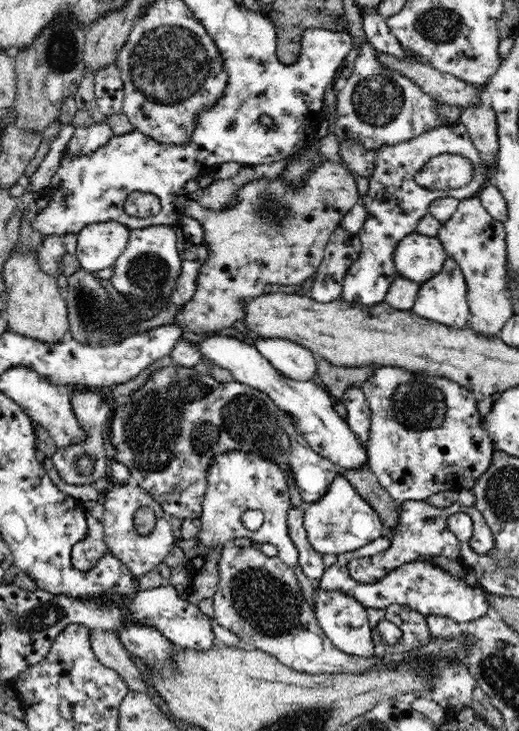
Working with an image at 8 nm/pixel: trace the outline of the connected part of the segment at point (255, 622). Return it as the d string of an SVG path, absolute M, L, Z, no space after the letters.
M224 546L220 554L219 585L213 594L213 621L226 630L236 634L243 643L260 649L292 670L308 674L362 674L376 669L380 665L380 657L361 657L343 653L325 636L314 611L310 609L302 594L294 568L288 567L279 556L270 557L253 546Z

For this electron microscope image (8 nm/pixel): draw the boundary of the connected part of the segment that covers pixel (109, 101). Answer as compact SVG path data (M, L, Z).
M116 63L94 72L94 93L100 110L106 116L116 114L124 102L123 79Z

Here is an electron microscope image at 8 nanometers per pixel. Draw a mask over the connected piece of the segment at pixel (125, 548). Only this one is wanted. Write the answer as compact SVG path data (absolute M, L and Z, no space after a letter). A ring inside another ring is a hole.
M132 482L111 483L109 489L105 492L103 501L103 531L105 532L104 540L107 544L107 550L110 550L112 555L116 555L116 557L120 558L121 562L127 566L128 570L130 570L136 578L148 574L150 570L157 570L158 565L164 562L164 557L169 553L170 548L177 544L169 519L161 509L161 506L148 494L148 491L145 491L138 484ZM142 506L148 506L148 508L152 508L152 510L156 512L156 528L154 528L148 536L138 536L132 526L134 512L136 512L138 508L142 508Z

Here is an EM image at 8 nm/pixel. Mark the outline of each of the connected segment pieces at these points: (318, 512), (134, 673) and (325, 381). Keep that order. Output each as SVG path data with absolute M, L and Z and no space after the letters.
M340 473L334 477L328 492L318 502L308 502L304 507L304 528L310 544L319 553L344 554L366 546L372 539L385 534L379 514L360 496L355 486Z
M91 631L91 645L96 658L108 668L115 670L129 686L129 690L146 693L148 695L148 684L138 670L136 662L130 657L131 654L121 645L116 632Z
M318 358L316 382L327 390L335 401L340 401L344 391L352 385L361 384L380 367L340 367L331 364L328 360Z

